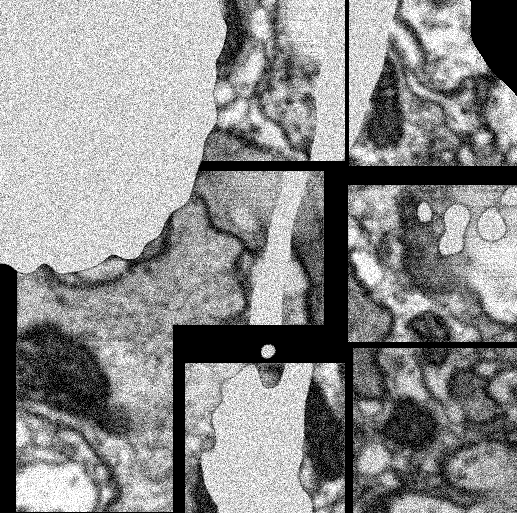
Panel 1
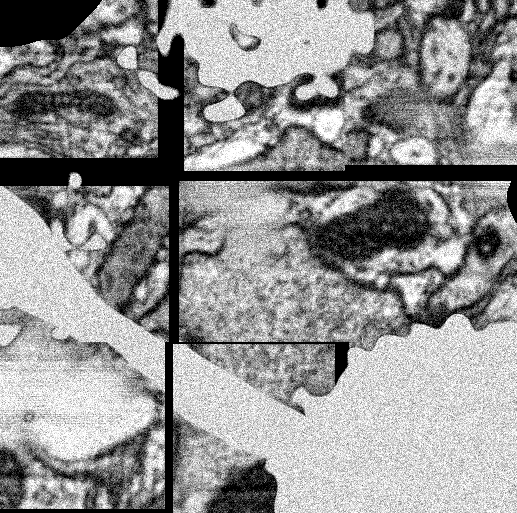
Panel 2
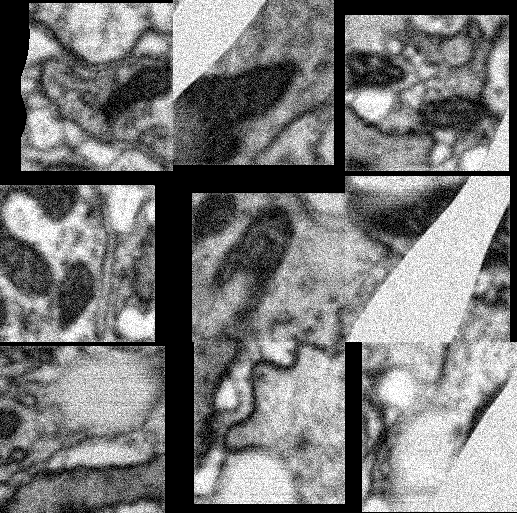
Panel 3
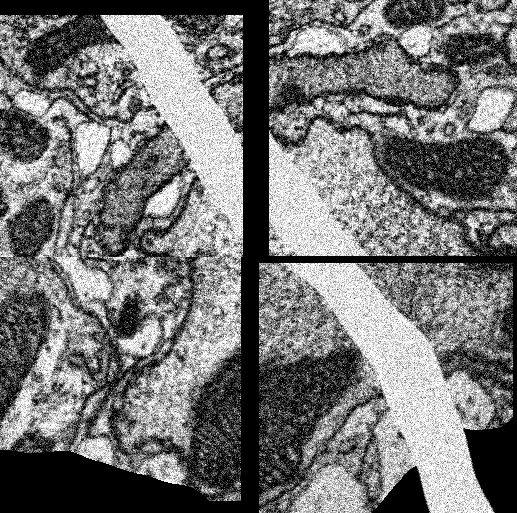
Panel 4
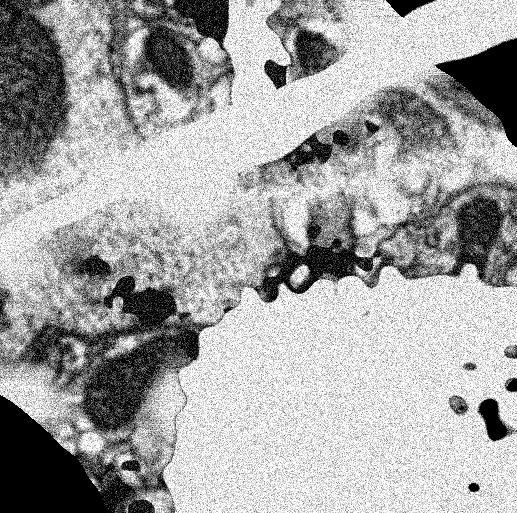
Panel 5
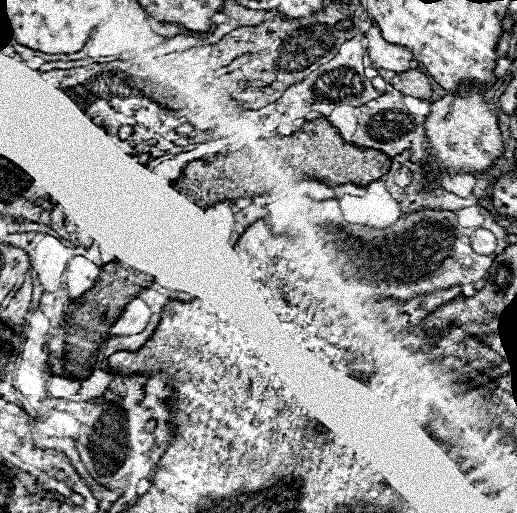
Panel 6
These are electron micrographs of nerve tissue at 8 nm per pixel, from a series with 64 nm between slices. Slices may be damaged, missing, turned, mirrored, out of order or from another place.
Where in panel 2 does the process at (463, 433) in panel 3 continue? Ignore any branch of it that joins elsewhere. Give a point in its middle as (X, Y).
(303, 366)

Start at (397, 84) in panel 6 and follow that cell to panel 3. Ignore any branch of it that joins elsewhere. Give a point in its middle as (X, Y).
(456, 52)

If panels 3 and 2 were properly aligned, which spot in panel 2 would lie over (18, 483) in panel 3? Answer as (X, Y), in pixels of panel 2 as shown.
(144, 190)

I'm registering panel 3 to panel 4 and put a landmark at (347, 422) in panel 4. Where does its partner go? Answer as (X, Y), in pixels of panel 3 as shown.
(280, 141)

